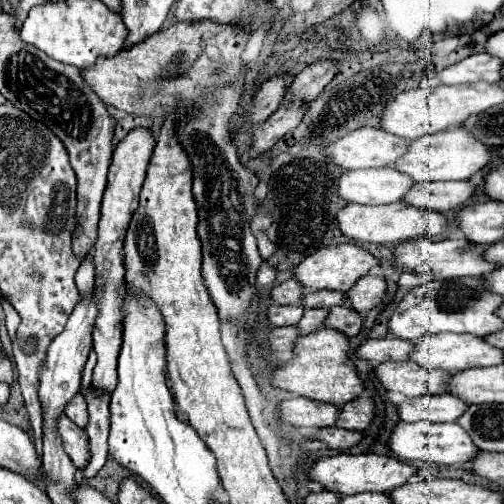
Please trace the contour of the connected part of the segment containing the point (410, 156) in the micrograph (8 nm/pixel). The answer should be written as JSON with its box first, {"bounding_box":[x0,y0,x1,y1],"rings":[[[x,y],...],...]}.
{"bounding_box":[395,127,493,183],"rings":[[[463,127],[447,129],[433,135],[423,135],[421,139],[415,139],[409,147],[409,151],[395,161],[395,169],[401,173],[411,175],[417,183],[425,181],[461,181],[469,179],[477,171],[489,167],[493,161],[493,149],[485,143],[481,143],[473,133],[469,133]]]}

